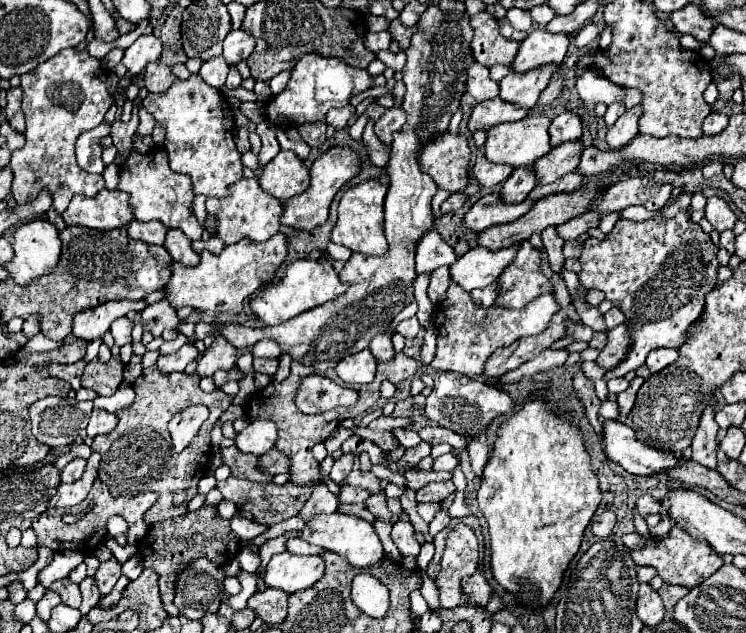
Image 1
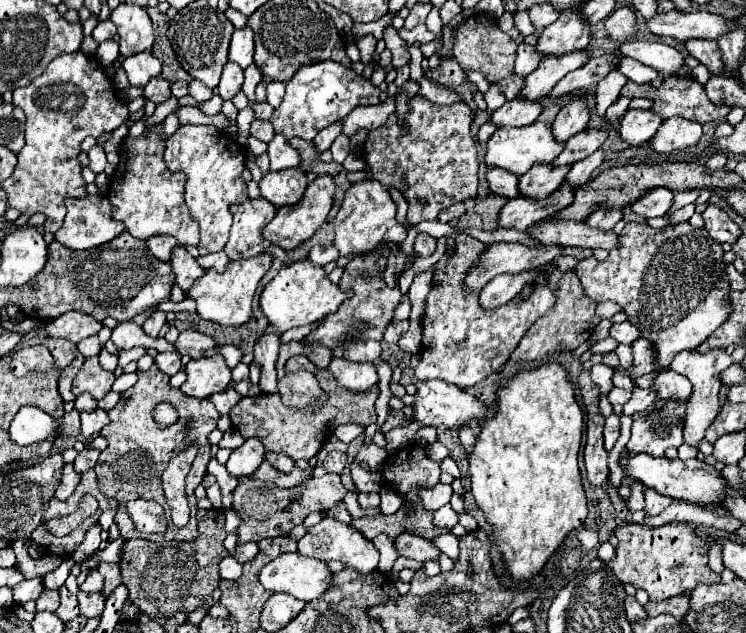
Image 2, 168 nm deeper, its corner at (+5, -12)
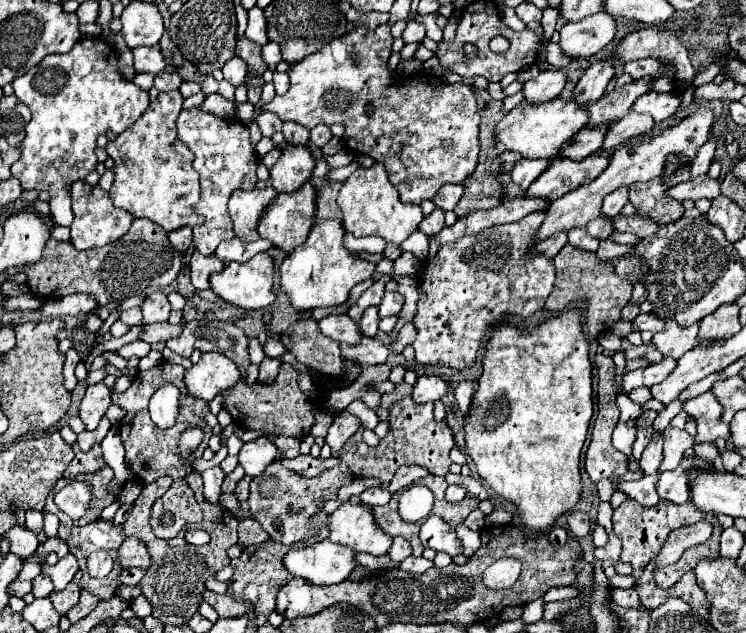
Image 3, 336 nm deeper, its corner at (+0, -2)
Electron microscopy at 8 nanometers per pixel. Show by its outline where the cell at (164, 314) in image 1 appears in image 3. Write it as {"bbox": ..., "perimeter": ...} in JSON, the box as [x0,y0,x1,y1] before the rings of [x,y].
{"bbox":[141,292,171,324],"perimeter":[[[151,292],[141,308],[143,308],[143,324],[165,322],[171,312],[171,304],[163,292]]]}

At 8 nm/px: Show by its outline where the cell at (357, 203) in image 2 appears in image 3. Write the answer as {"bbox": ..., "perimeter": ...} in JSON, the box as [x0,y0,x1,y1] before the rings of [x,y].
{"bbox":[337,162,423,244],"perimeter":[[[375,162],[371,168],[357,168],[341,186],[337,204],[343,212],[345,230],[353,236],[381,236],[387,242],[401,244],[413,230],[417,230],[423,220],[423,212],[419,204],[403,204],[395,186],[389,182],[385,166]]]}

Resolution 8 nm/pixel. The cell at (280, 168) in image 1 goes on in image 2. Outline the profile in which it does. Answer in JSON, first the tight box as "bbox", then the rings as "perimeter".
{"bbox":[260,168,308,208],"perimeter":[[[288,168],[288,170],[276,170],[276,172],[266,172],[260,180],[260,196],[272,202],[276,208],[296,204],[308,186],[308,180],[304,172],[298,168]]]}

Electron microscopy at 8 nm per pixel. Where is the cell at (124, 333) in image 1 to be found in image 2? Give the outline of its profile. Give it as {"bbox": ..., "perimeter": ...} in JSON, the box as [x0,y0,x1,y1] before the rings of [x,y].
{"bbox":[110,322,177,353],"perimeter":[[[120,322],[114,330],[112,330],[112,338],[110,338],[118,350],[130,350],[134,346],[144,346],[144,348],[156,348],[159,353],[177,352],[176,348],[170,342],[166,342],[165,338],[150,338],[144,334],[144,330],[140,326],[136,326],[134,322]]]}

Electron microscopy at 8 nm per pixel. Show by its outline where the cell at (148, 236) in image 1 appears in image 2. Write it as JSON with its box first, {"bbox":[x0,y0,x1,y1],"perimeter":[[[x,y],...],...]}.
{"bbox":[146,236,176,262],"perimeter":[[[152,236],[146,240],[146,248],[152,252],[154,258],[168,262],[170,260],[170,252],[176,246],[176,238],[174,236]]]}

